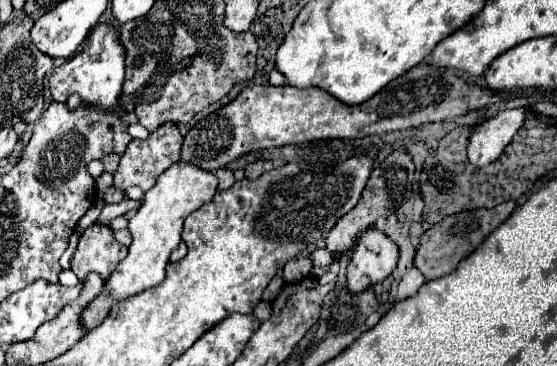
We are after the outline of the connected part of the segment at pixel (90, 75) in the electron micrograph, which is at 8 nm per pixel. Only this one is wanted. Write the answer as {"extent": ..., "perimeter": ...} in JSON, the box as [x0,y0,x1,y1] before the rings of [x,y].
{"extent":[50,25,124,113],"perimeter":[[[96,25],[90,31],[88,43],[82,53],[72,57],[68,63],[54,69],[50,77],[50,91],[54,101],[64,103],[72,93],[78,93],[84,105],[104,109],[112,113],[118,109],[118,97],[124,83],[124,49],[118,45],[118,35],[112,25]]]}

